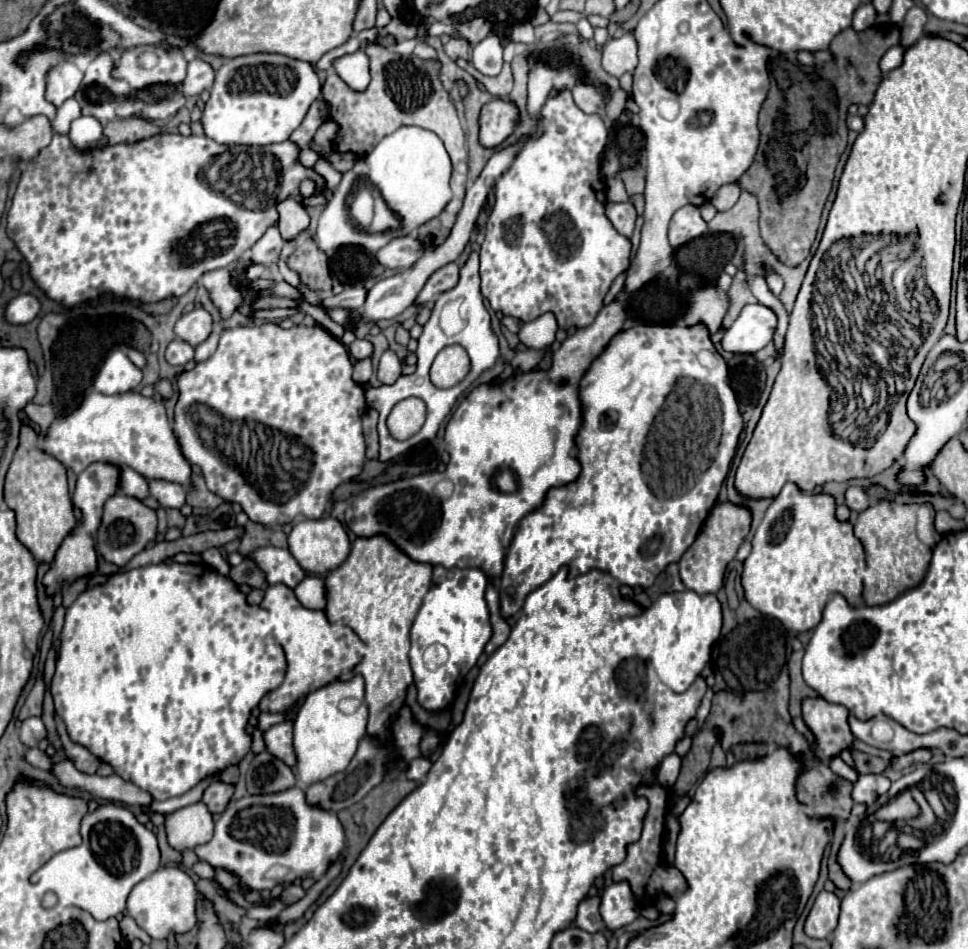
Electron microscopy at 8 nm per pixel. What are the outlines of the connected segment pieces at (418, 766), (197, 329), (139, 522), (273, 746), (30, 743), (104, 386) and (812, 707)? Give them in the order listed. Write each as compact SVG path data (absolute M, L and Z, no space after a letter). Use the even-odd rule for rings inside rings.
M419 757L419 759L413 759L413 761L409 763L405 775L407 775L407 779L419 781L419 779L423 779L423 777L429 773L429 769L431 769L431 761L425 759L425 757Z
M197 307L193 309L191 313L185 313L177 325L175 325L175 335L183 341L187 341L189 345L199 345L203 343L209 333L211 333L211 315L203 309L203 307Z
M111 495L103 505L101 525L97 529L97 549L105 557L105 561L115 563L119 567L127 565L133 555L145 549L149 541L155 539L157 533L157 515L153 509L143 505L139 499L131 499L127 495Z
M283 721L277 725L271 725L267 731L263 731L265 747L271 755L285 761L289 767L295 765L295 753L293 753L293 737L291 737L291 721Z
M29 717L21 723L21 743L25 747L37 747L43 737L47 737L47 729L41 717Z
M122 347L111 350L97 371L93 387L105 395L125 393L141 383L141 371L129 361Z
M821 697L803 701L803 719L817 737L817 757L831 759L839 755L841 749L847 749L853 741L853 735L847 725L849 711L843 705L827 703Z

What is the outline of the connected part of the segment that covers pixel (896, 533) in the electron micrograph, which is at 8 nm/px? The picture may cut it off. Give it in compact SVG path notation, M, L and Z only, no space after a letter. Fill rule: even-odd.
M881 499L861 511L853 523L855 537L863 543L865 549L867 571L863 577L863 601L867 605L885 605L923 581L933 555L933 547L921 543L917 537L917 509L919 505Z

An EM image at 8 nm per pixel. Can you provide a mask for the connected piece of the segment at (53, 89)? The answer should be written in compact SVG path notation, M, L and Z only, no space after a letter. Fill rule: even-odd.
M65 61L63 65L55 65L47 71L47 89L45 99L51 101L55 107L61 107L61 103L69 97L73 97L79 89L79 83L83 79L83 73L77 69L73 61Z

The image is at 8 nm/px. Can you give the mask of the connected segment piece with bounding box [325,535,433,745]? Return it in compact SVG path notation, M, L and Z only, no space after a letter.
M383 535L355 539L349 557L325 579L329 593L325 613L329 621L351 627L369 649L367 663L357 663L353 669L341 673L339 679L349 681L355 675L365 679L365 703L369 707L367 735L377 739L379 745L391 743L391 717L405 705L407 689L413 683L409 667L409 629L431 579L431 565L411 561Z

